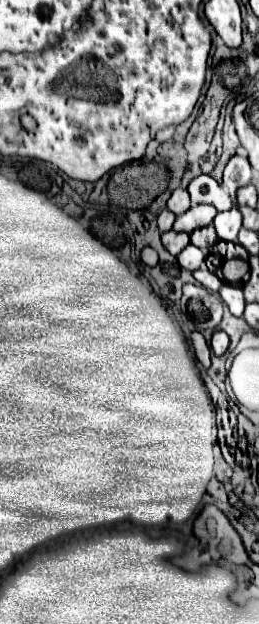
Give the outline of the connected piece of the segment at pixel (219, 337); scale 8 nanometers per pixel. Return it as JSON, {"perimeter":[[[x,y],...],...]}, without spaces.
{"perimeter":[[[215,331],[211,337],[211,349],[215,355],[223,355],[227,353],[229,347],[229,335],[225,331]]]}

